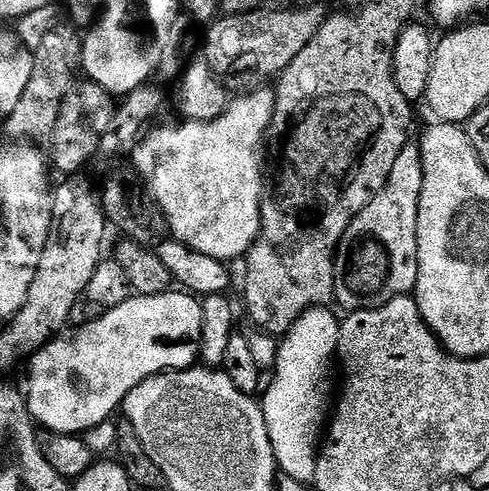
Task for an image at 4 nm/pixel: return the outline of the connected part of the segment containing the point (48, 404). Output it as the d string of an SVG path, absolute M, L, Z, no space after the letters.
M170 290L158 296L130 296L123 306L115 306L102 311L98 320L93 320L90 324L85 324L74 336L62 334L57 336L47 346L43 346L34 356L29 357L27 367L29 367L29 392L27 391L27 407L30 416L38 425L45 427L46 433L57 432L61 436L76 436L90 432L95 426L99 426L103 421L110 419L113 411L120 409L124 405L128 395L149 376L159 375L161 372L183 371L194 367L198 363L201 355L201 331L203 330L203 310L201 300L198 297L184 290Z

